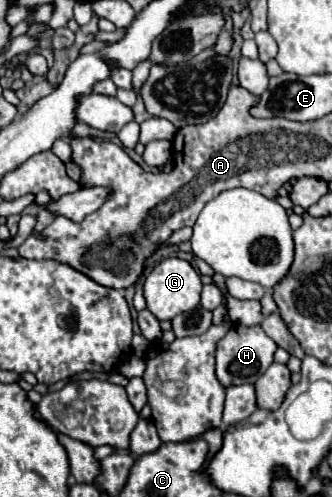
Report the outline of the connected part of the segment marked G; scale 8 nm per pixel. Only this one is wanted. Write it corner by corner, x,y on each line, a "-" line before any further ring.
176,257
164,259
144,279
144,297
146,297
148,309
158,321
172,321
176,315
190,311
200,303
200,293
202,293
200,275
184,259
176,259

